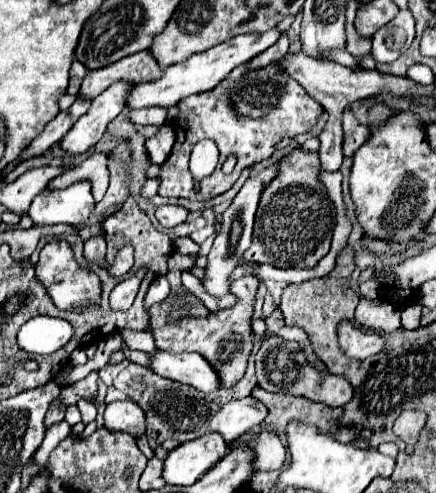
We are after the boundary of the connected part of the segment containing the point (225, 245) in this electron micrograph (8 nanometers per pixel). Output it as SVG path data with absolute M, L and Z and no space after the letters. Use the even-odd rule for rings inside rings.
M281 154L279 158L273 158L273 162L269 166L265 166L261 172L257 172L255 176L251 176L243 188L239 190L239 194L233 198L231 206L223 212L221 216L221 230L217 232L215 236L215 242L213 242L213 248L209 252L209 266L207 266L207 280L203 282L203 286L213 294L213 296L223 296L223 294L229 294L229 276L231 276L231 270L235 270L235 266L239 264L243 252L251 246L251 232L253 232L253 220L255 220L255 210L257 210L257 204L259 204L259 198L261 198L261 192L263 188L277 176L279 172L279 164L281 160L285 158L285 154Z

